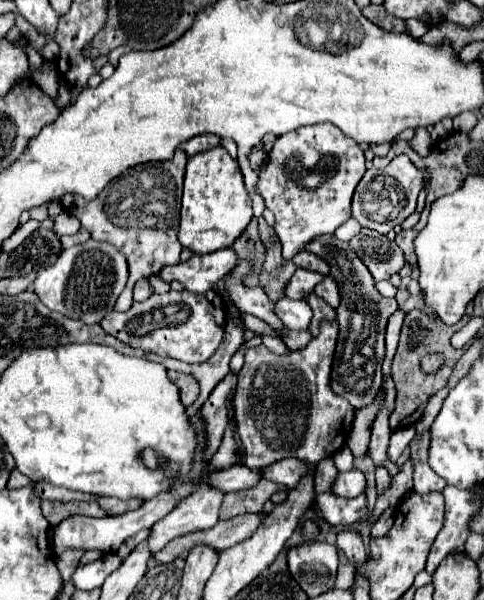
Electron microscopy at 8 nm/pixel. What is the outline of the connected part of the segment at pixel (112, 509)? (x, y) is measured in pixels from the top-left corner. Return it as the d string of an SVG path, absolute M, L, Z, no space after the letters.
M99 498L99 506L111 516L125 514L129 510L137 510L141 506L141 500L117 500L117 498Z

